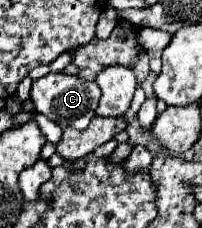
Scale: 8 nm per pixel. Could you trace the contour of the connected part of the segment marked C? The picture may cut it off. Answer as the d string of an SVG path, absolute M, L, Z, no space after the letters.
M48 73L46 77L34 81L30 97L34 99L36 111L58 123L62 129L74 127L74 129L86 129L96 115L96 107L100 101L100 87L96 81L86 81L78 79L74 75L66 73Z

